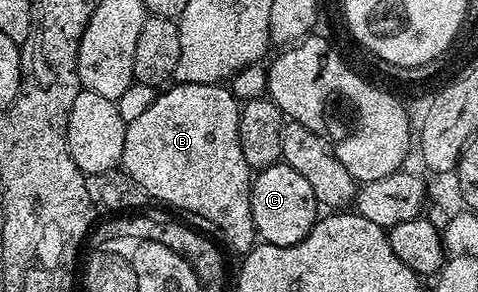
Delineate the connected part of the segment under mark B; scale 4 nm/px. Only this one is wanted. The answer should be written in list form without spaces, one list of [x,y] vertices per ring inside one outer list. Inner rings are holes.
[[[175,82],[158,93],[154,104],[140,117],[126,124],[120,167],[132,177],[132,181],[136,181],[136,185],[148,192],[151,200],[159,199],[170,207],[179,207],[207,219],[226,238],[227,248],[230,246],[234,251],[245,253],[255,247],[258,230],[252,221],[252,168],[248,161],[244,161],[244,153],[240,150],[239,110],[239,100],[230,92],[229,86]]]

